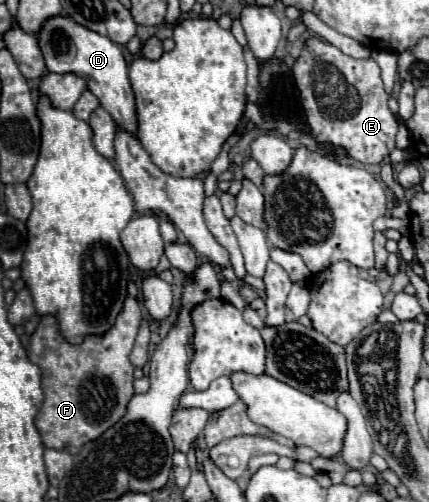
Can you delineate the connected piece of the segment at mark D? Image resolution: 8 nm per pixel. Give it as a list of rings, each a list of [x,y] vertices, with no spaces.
[[[52,17],[48,19],[38,33],[40,49],[46,59],[48,71],[54,73],[76,73],[88,81],[88,89],[98,97],[100,105],[112,115],[122,131],[136,133],[136,101],[128,81],[128,65],[124,61],[122,51],[108,39],[102,37],[68,17]]]

